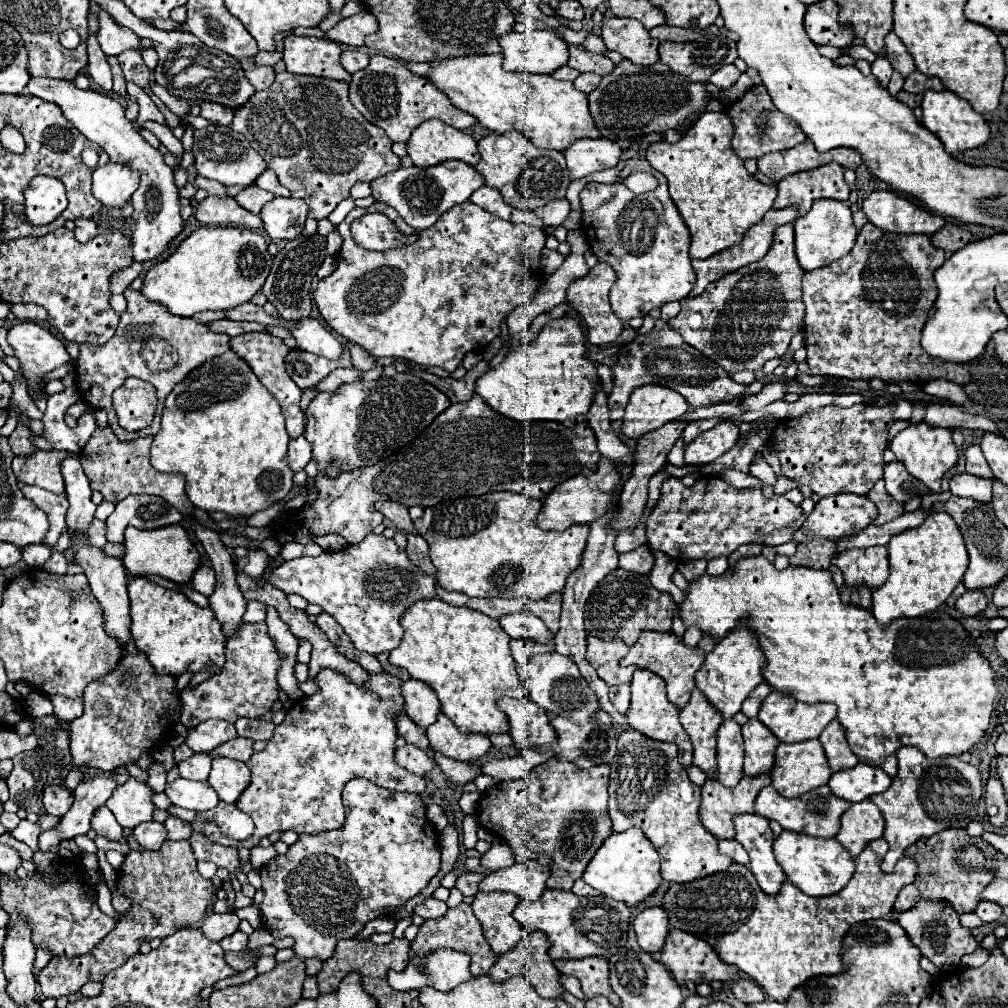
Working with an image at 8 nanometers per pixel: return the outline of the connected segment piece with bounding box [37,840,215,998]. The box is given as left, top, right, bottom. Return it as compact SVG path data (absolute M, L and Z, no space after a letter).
M165 840L155 852L129 852L119 868L117 888L129 896L135 906L127 912L127 916L119 918L119 924L111 930L111 934L107 934L107 940L97 944L87 956L77 956L75 960L49 960L37 978L41 992L47 998L61 998L79 992L81 986L91 980L101 982L111 970L119 968L127 958L137 954L141 942L145 940L167 938L179 928L197 926L215 896L213 882L197 872L197 860L187 840Z

